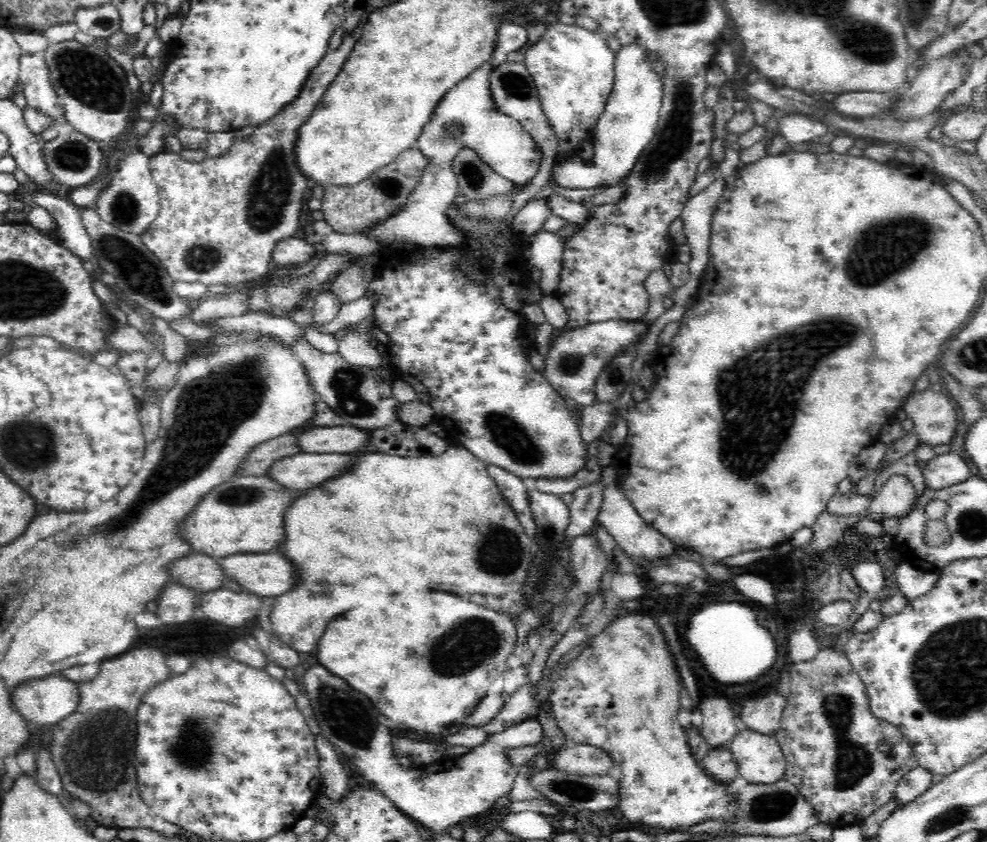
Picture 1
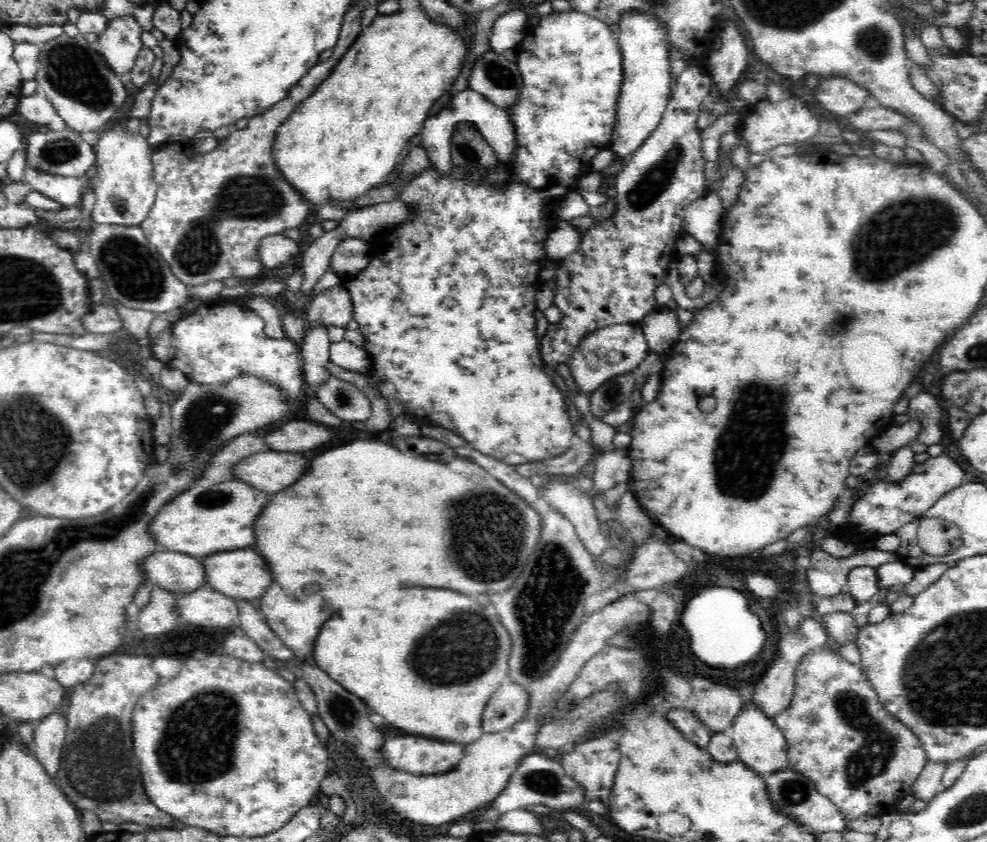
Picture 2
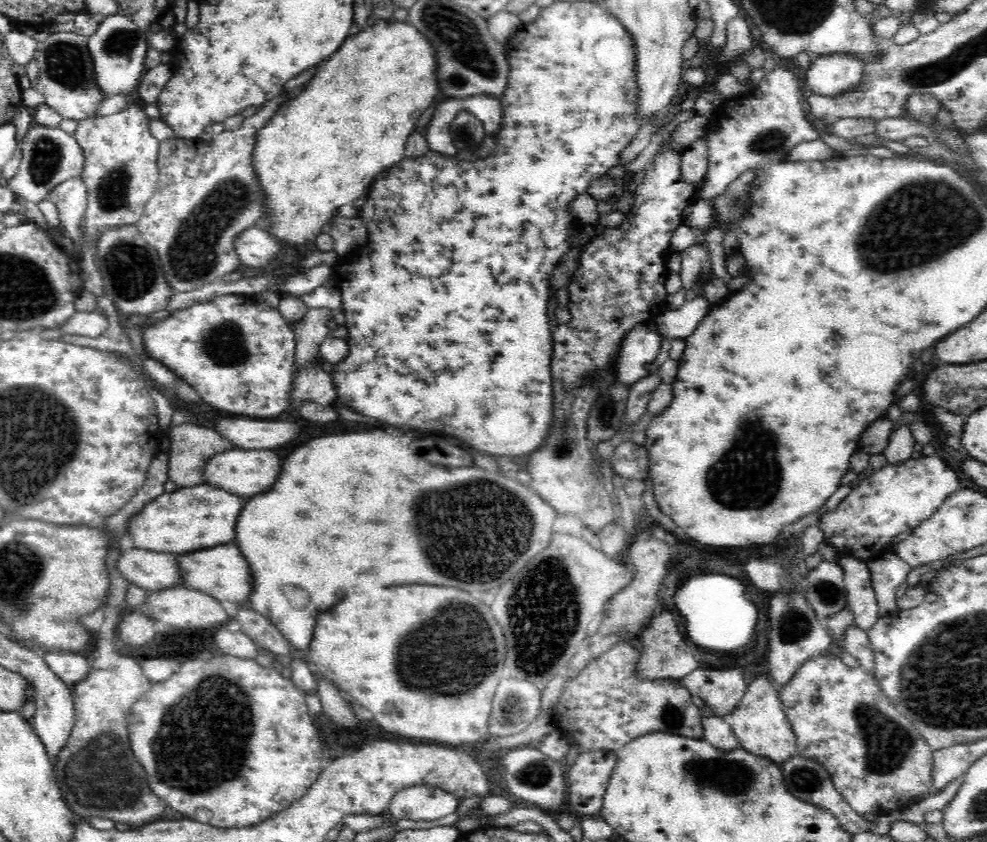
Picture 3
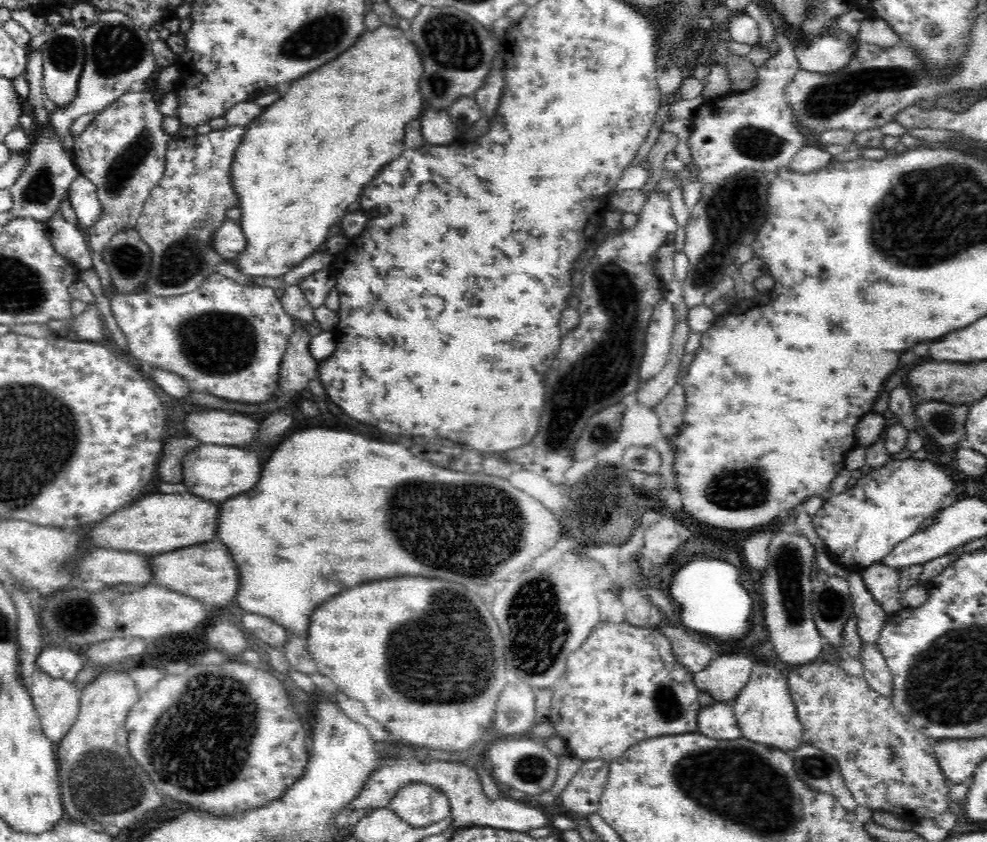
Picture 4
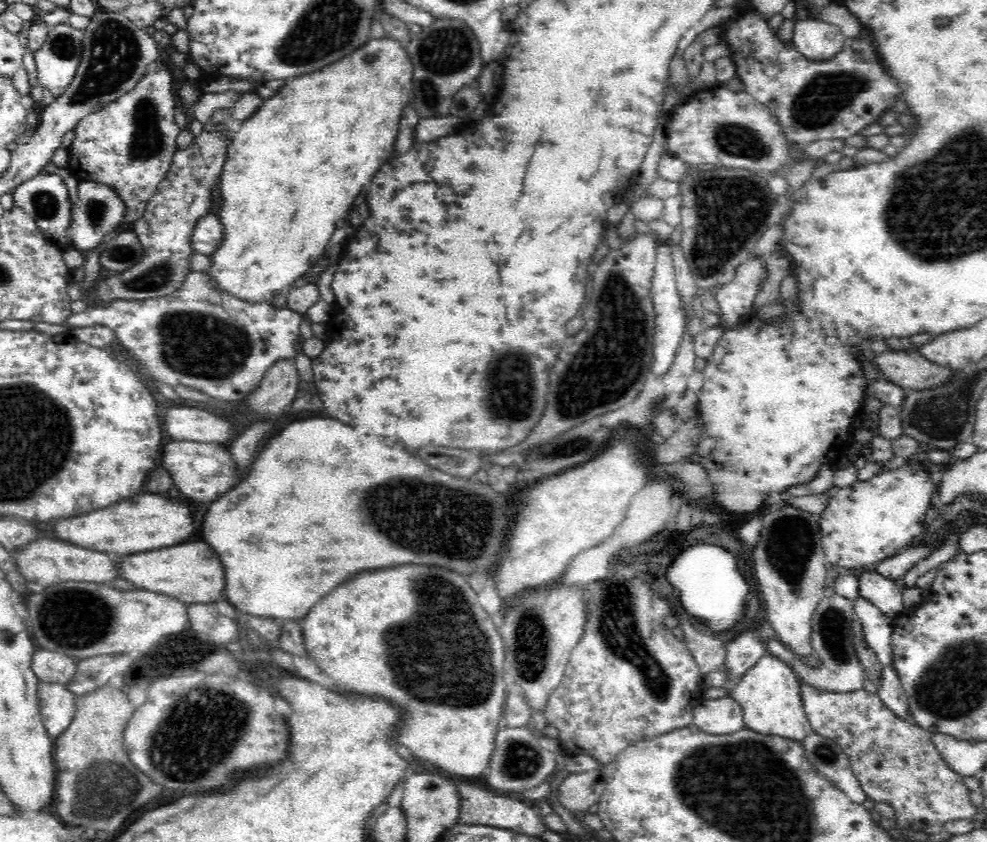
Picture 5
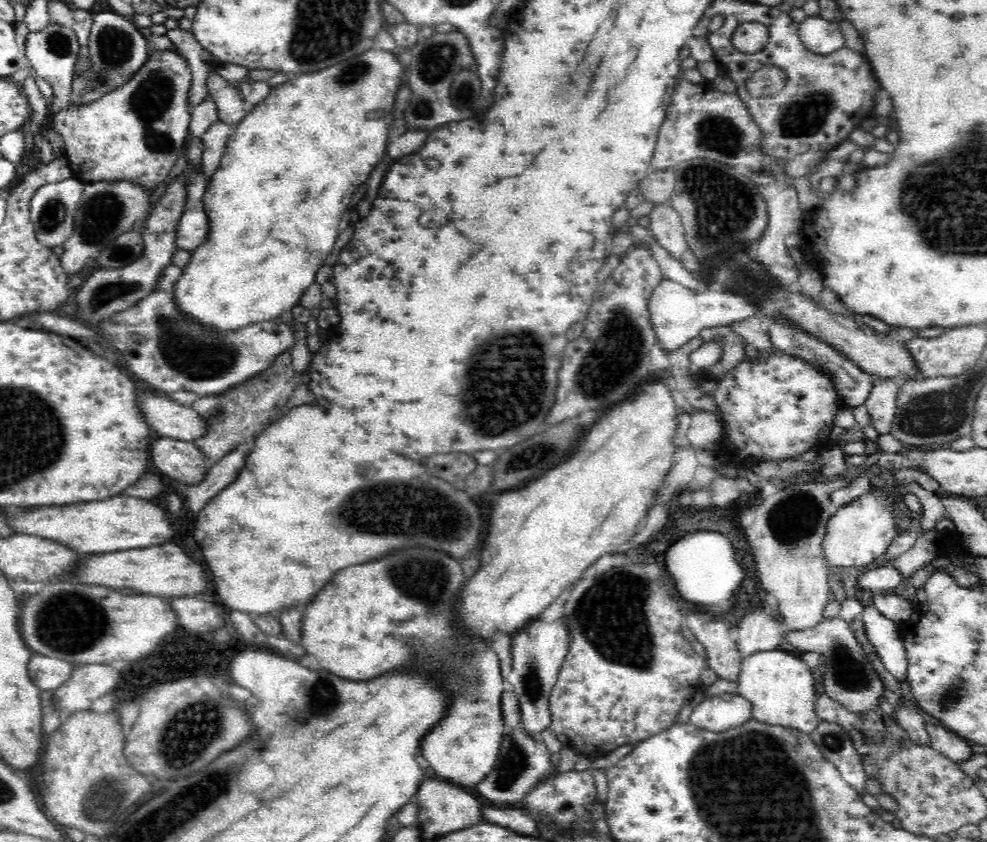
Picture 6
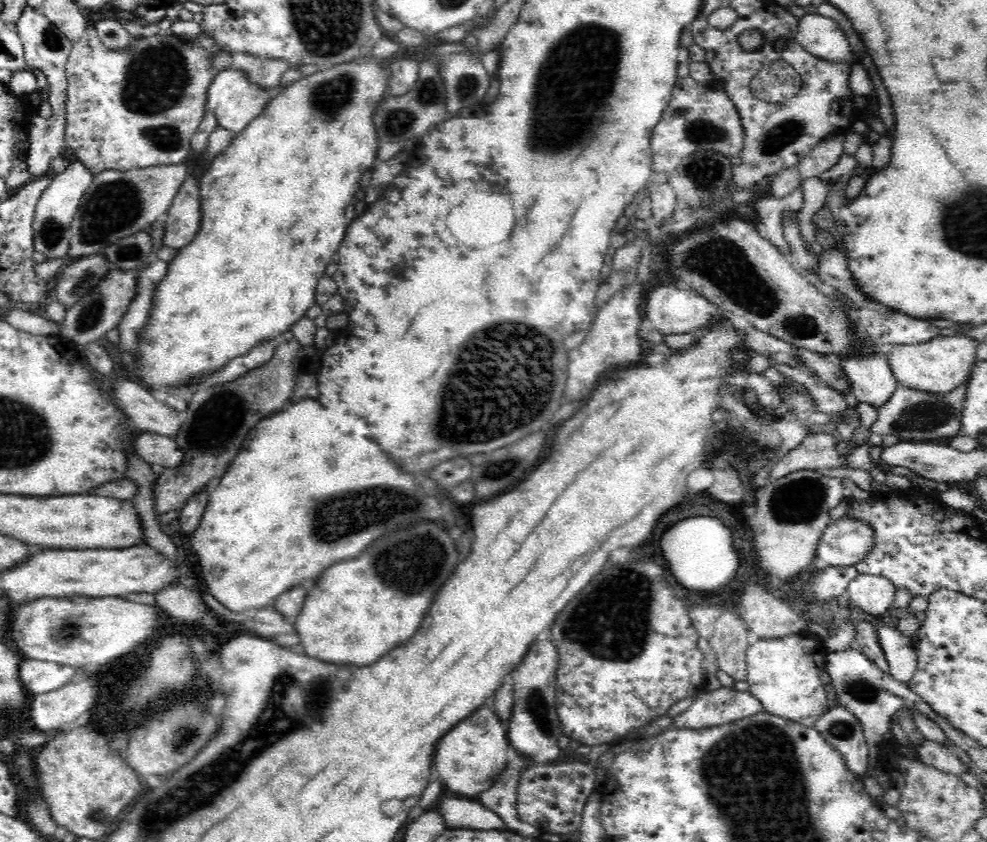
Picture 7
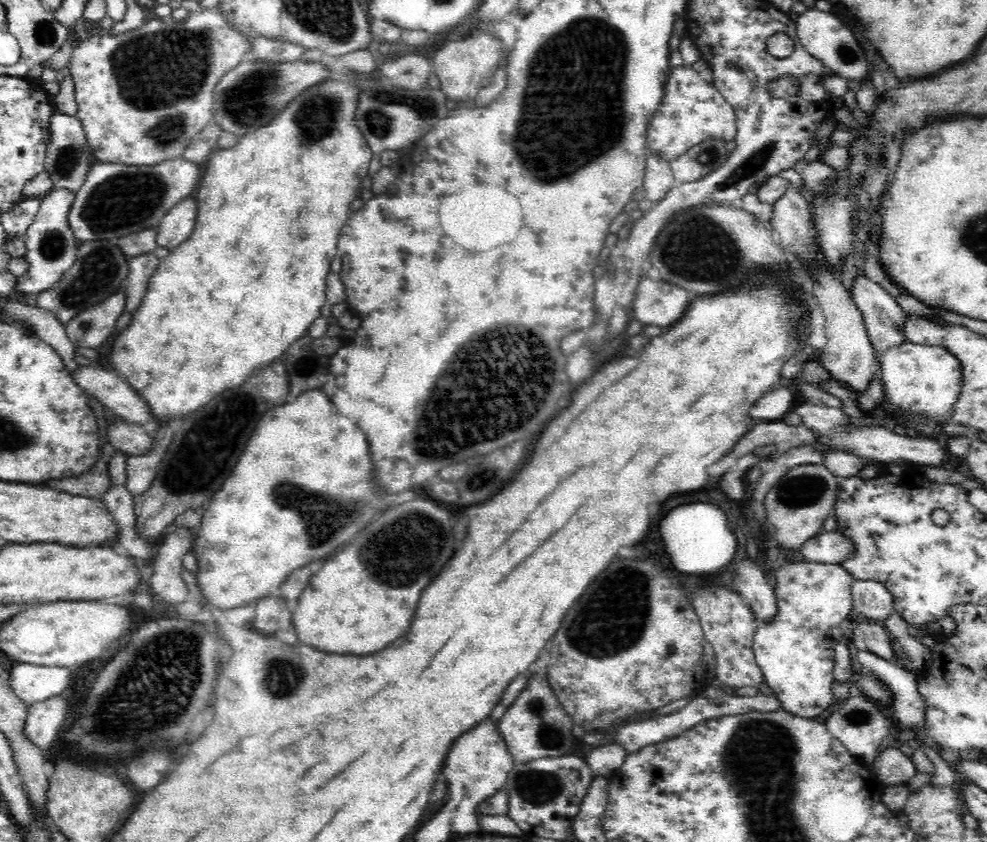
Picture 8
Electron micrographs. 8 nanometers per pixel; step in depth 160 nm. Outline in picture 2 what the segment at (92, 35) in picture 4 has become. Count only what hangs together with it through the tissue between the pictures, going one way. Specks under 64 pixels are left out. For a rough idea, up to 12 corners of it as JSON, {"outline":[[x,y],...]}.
{"outline":[[132,15],[109,19],[96,50],[118,76],[143,48]]}

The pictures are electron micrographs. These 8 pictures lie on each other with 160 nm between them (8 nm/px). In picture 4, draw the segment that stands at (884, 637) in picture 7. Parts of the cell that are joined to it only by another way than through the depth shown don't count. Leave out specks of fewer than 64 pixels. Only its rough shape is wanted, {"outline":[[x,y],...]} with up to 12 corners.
{"outline":[[860,571],[848,582],[858,634],[877,646],[884,610],[866,588]]}

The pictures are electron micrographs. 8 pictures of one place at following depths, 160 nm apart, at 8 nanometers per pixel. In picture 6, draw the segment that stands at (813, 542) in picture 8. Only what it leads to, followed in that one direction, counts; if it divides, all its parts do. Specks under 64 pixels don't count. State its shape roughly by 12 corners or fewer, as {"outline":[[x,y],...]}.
{"outline":[[882,491],[835,509],[823,555],[832,570],[887,551],[897,516]]}

